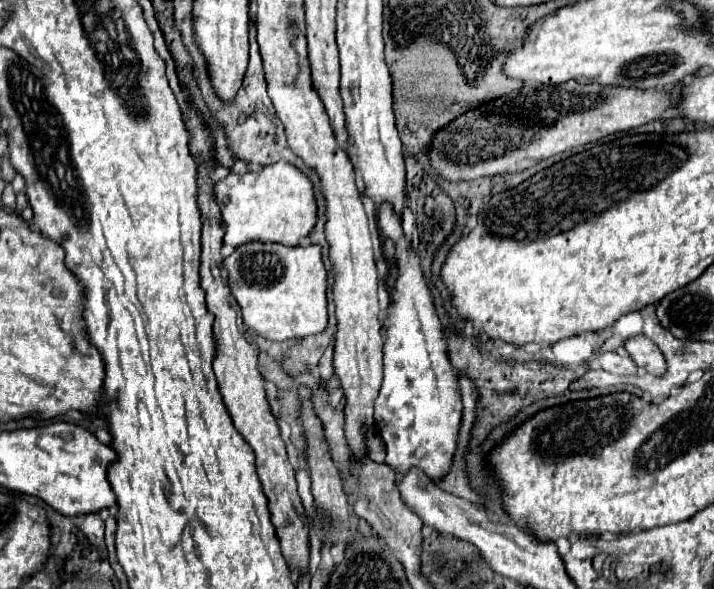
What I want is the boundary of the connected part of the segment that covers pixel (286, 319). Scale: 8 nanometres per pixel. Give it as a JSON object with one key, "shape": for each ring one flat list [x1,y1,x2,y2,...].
{"shape":[[250,243,236,247,236,251,224,259,224,269,228,271,230,291,244,313,244,327,256,331,260,337,270,341,302,339,320,333,326,327,326,269,320,245,288,247,282,243]]}

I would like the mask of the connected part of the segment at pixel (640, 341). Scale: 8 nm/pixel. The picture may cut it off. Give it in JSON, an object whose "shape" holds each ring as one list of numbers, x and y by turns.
{"shape":[[634,335,630,339,626,339,624,349,628,351,630,359,642,367,648,369,648,373,652,375,662,375,666,371,666,363,662,357,662,351,644,335]]}

